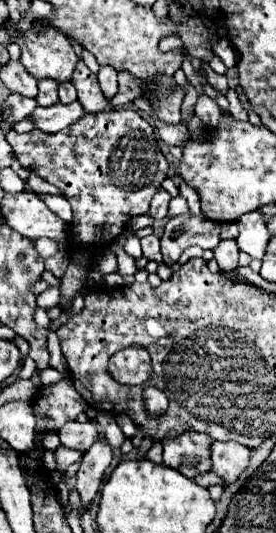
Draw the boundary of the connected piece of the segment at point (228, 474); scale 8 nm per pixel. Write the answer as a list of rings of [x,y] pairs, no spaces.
[[[213,441],[211,443],[211,473],[219,475],[225,485],[231,485],[247,469],[251,449],[235,441]]]

